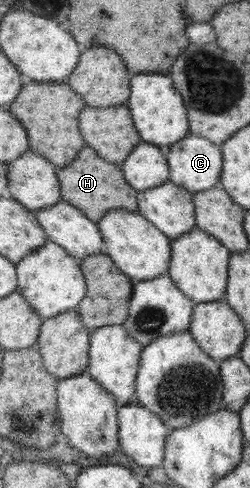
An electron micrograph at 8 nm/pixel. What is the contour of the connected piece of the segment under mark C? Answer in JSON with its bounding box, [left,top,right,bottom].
[166,134,224,194]

